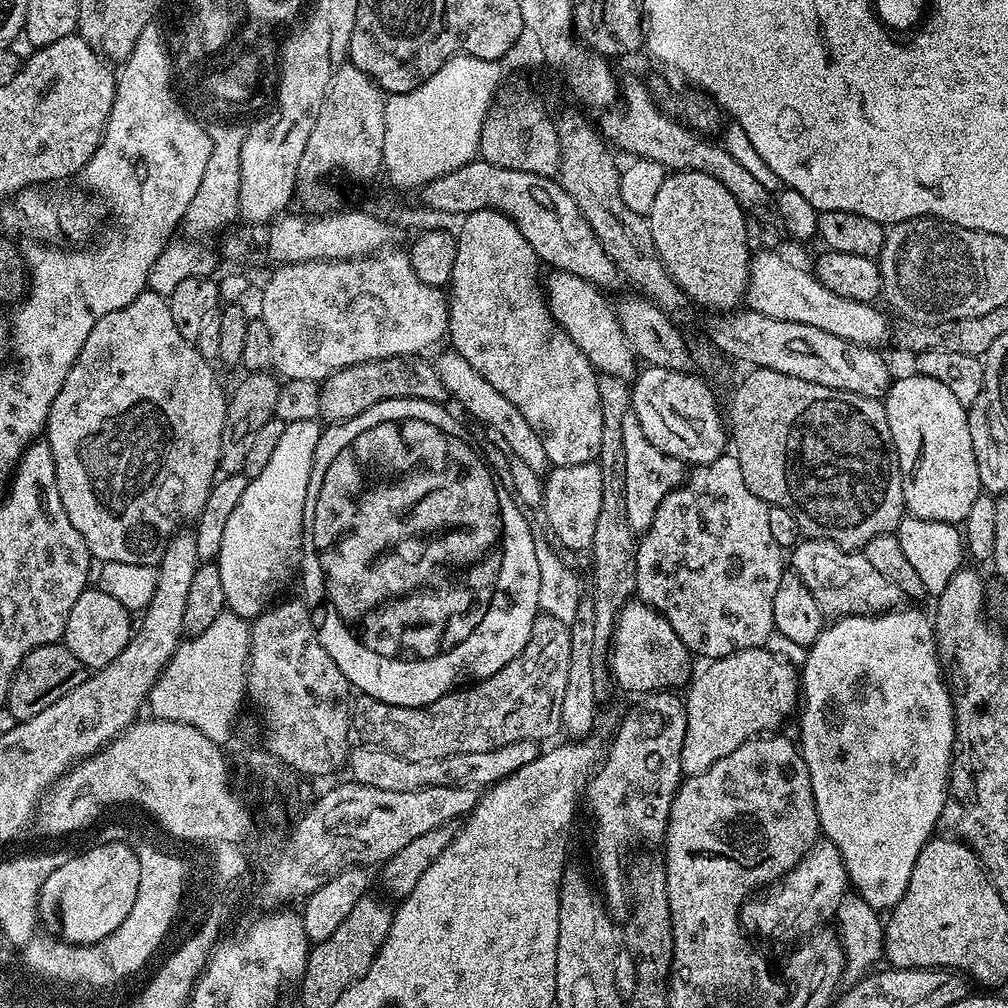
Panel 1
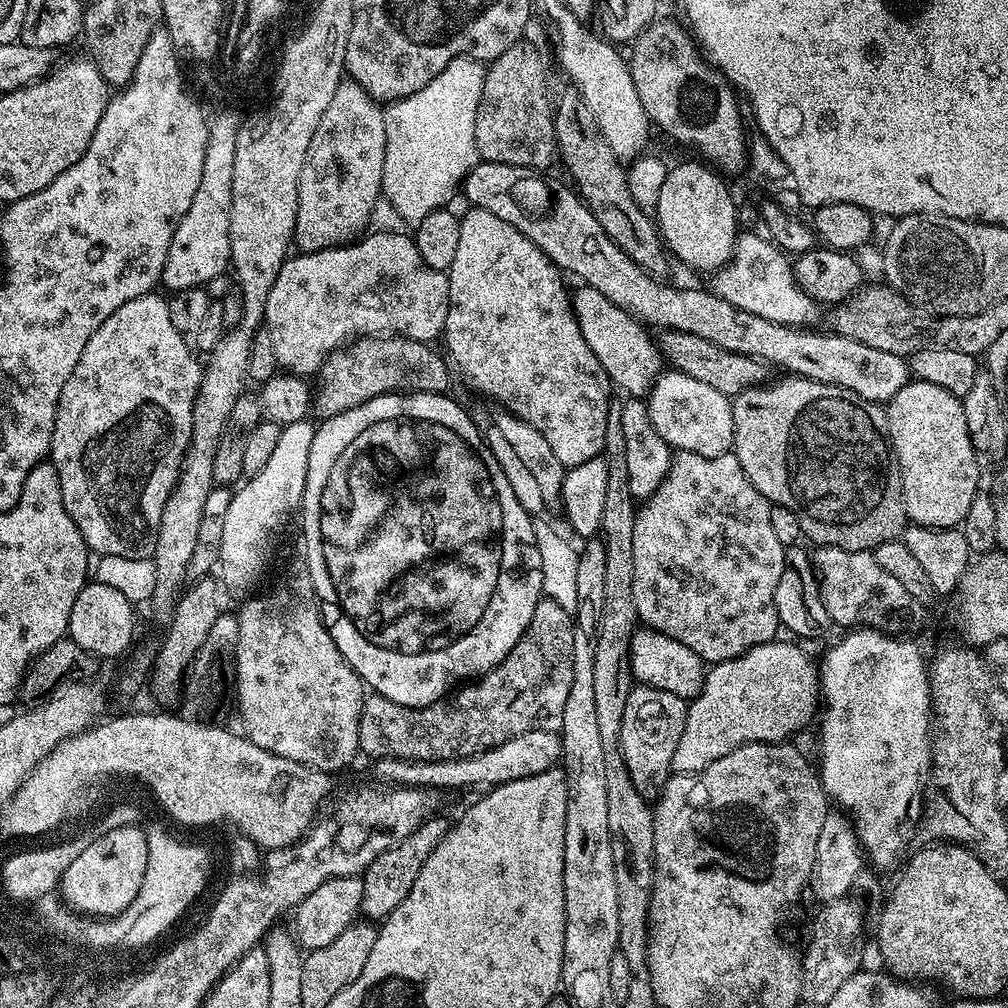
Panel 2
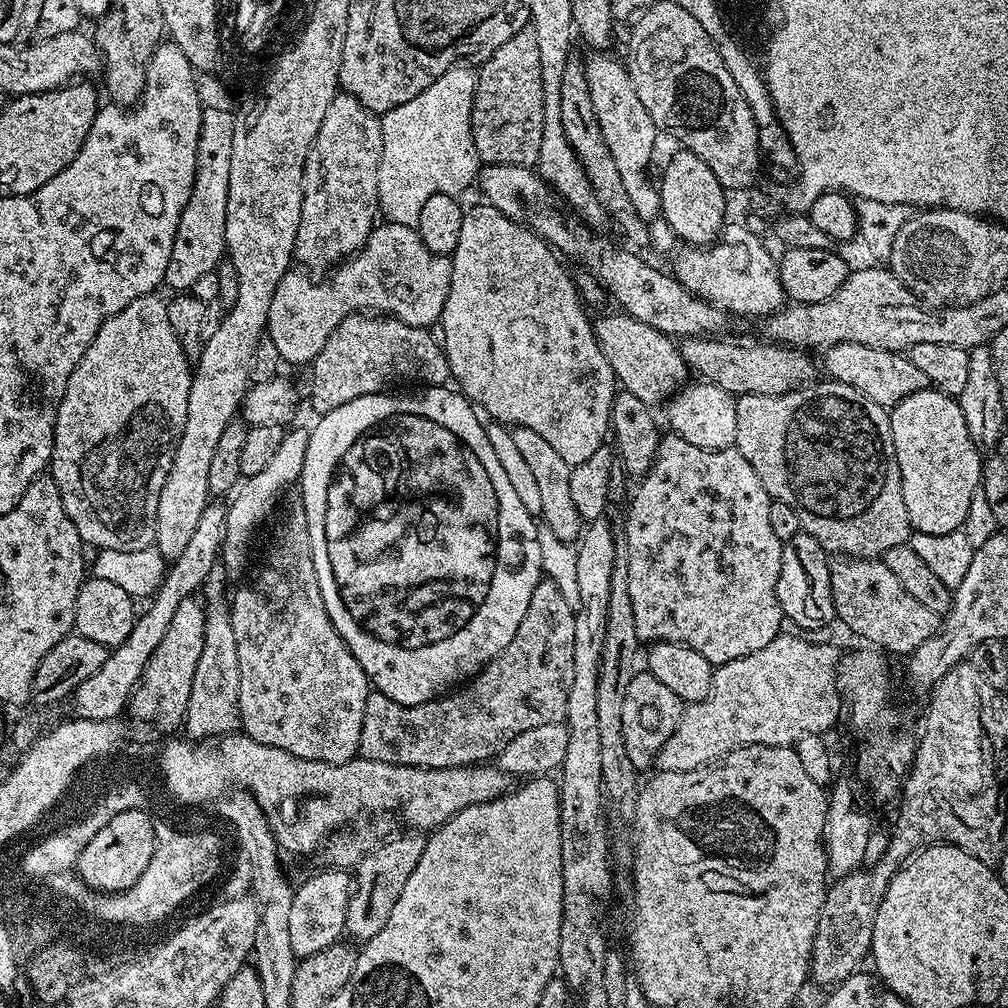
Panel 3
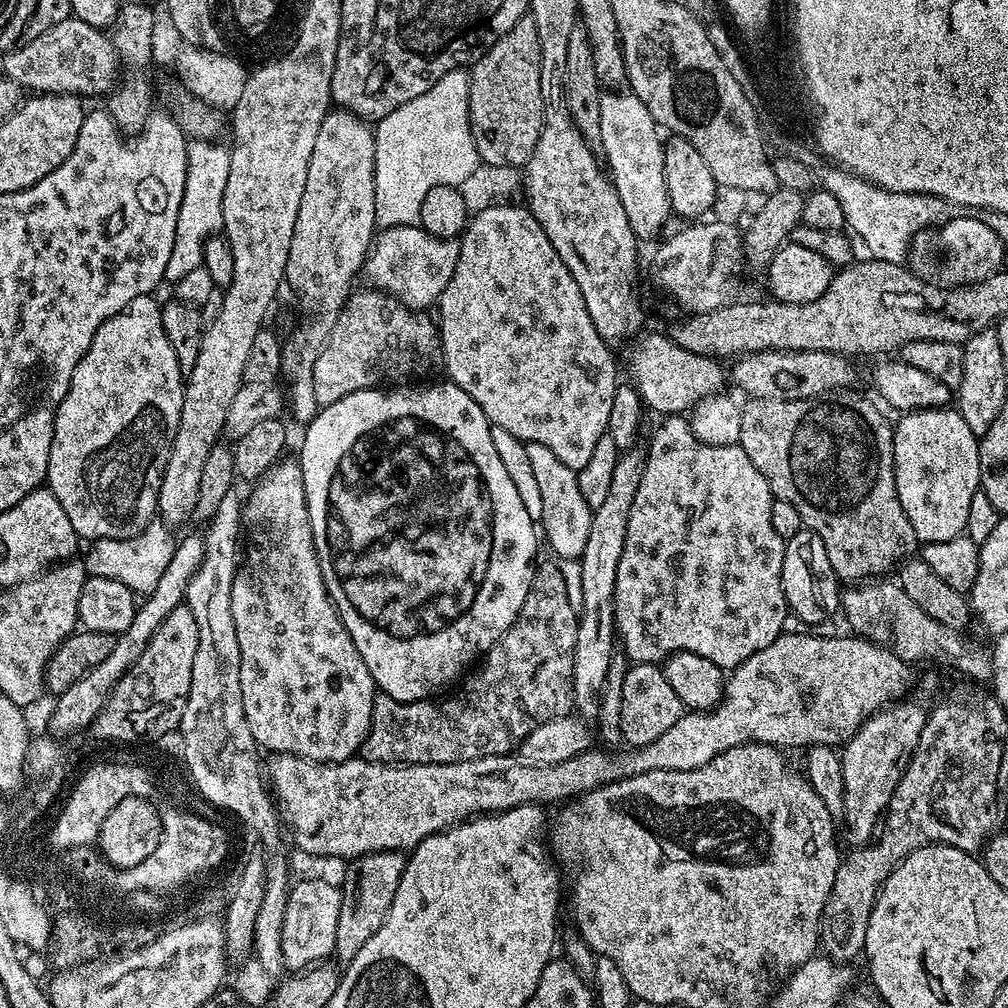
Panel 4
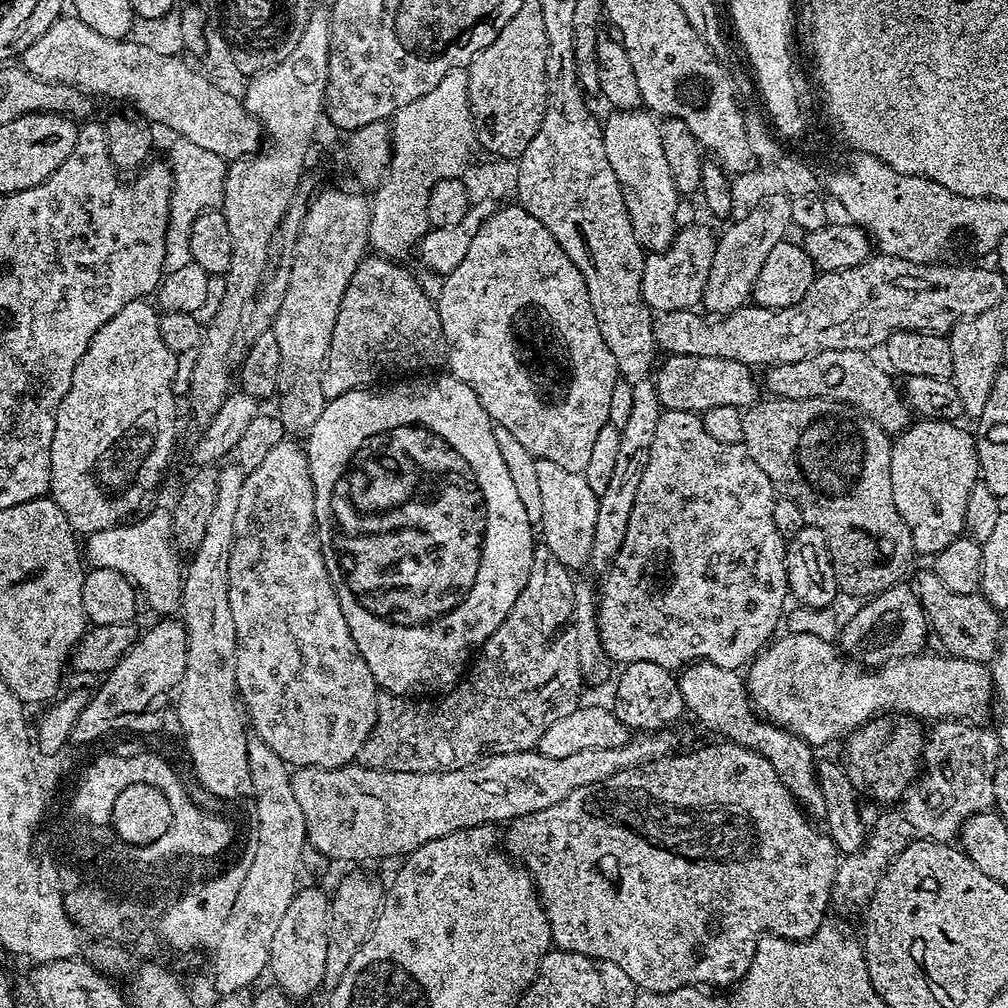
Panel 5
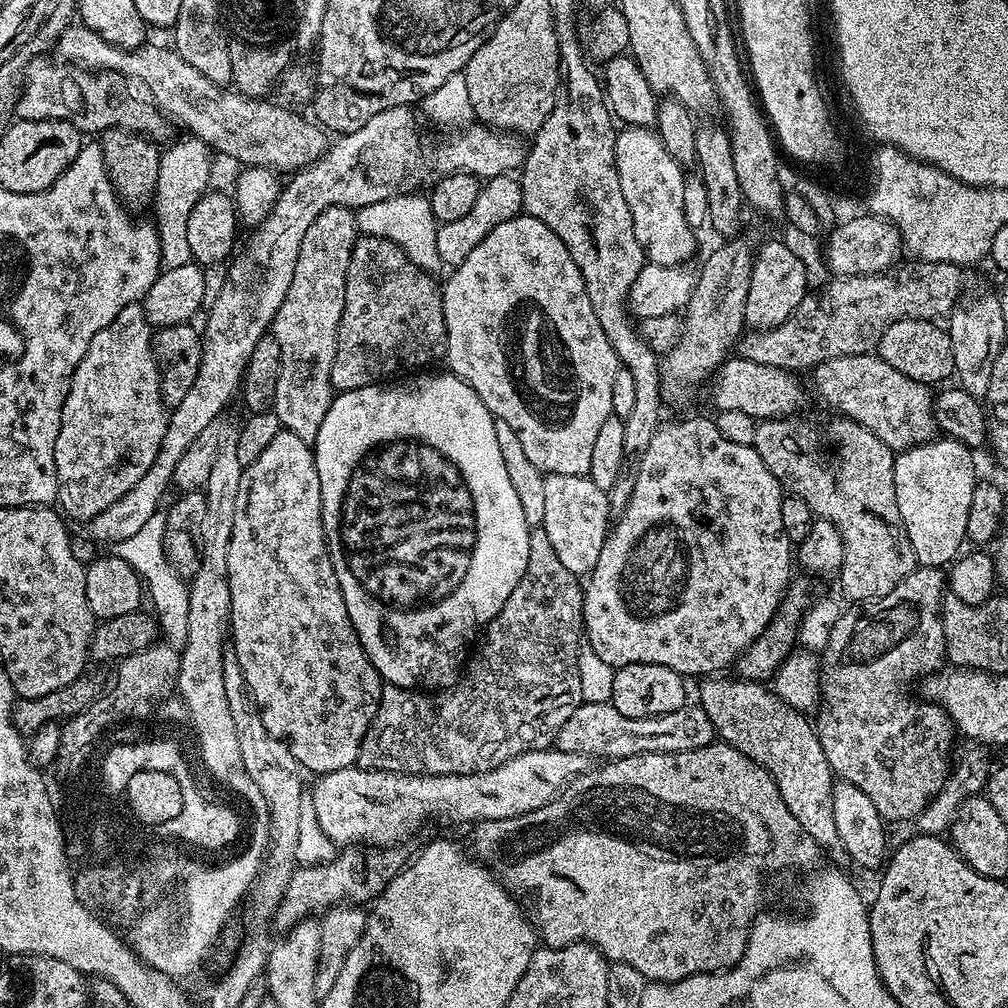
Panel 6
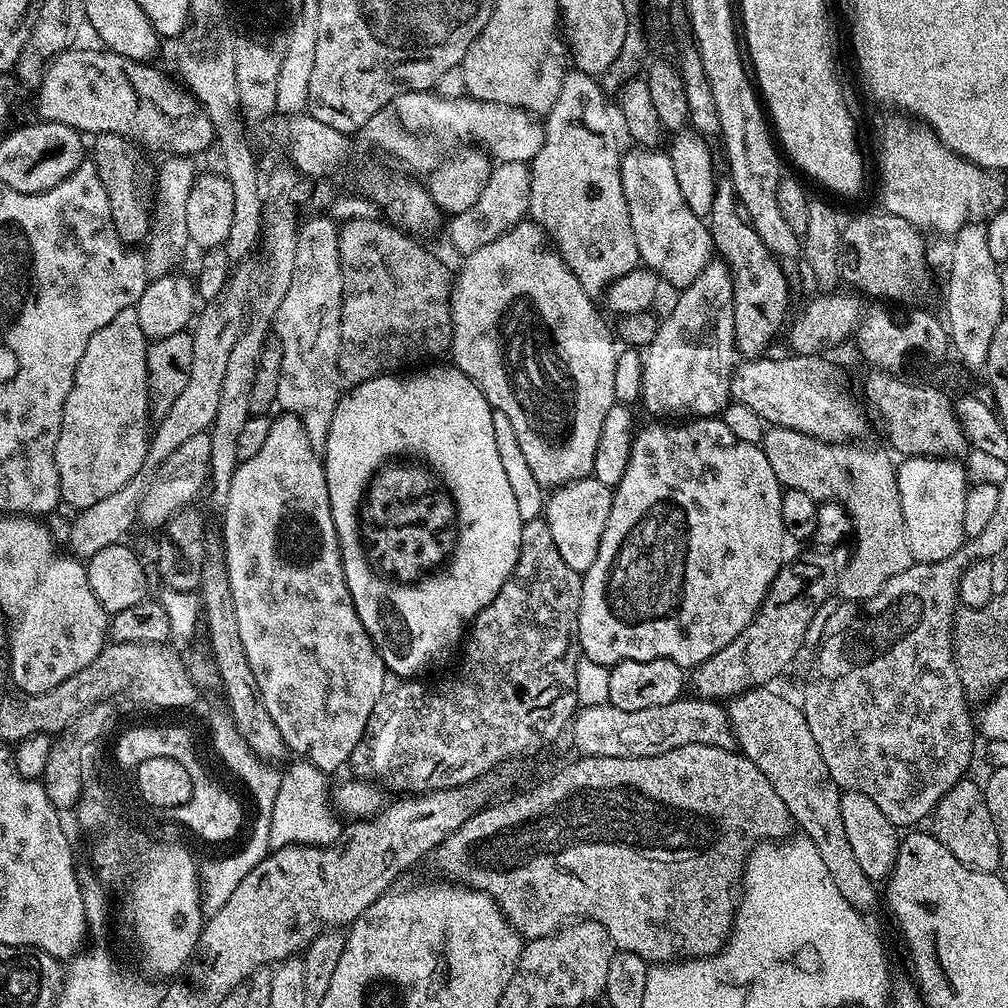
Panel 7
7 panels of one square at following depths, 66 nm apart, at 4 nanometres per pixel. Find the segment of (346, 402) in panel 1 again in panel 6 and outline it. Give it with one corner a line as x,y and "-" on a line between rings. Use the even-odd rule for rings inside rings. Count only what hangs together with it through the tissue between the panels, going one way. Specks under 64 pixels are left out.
361,235
357,239
354,250
350,254
350,270
346,274
346,298
342,306
342,318
338,322
338,342
334,350
334,362
330,370
330,378
332,379
333,389
337,393
349,392
350,390
358,390
362,386
370,386
387,381
395,372
404,372
407,368
420,368
416,370
424,370
427,364
432,364
435,360
443,361
446,356
446,322
442,314
442,288
439,283
435,284
433,273
423,272
418,266
414,266
410,262
410,258
406,258
406,254
394,242
390,242
386,238
378,238
377,236

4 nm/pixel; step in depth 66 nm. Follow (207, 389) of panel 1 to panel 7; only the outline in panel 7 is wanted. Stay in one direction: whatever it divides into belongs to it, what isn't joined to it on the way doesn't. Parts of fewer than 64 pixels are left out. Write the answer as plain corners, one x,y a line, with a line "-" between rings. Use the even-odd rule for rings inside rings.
135,308
121,310
114,318
110,318
110,322
106,322
106,326
102,326
102,330
98,330
98,334
94,334
94,338
90,338
90,342
86,342
86,350
82,353
82,358
76,367
72,389
64,403
64,409
62,410
62,426
60,427
58,442
54,450
54,462
58,466
60,498
65,505
69,504
72,510
89,508
90,506
94,506
94,502
102,502
102,498
110,498
110,494
115,494
117,490
122,490
122,486
126,486
126,482
130,482
134,478
134,474
138,474
138,470
142,470
142,466
148,462
150,413
148,410
148,371
146,370
146,354
148,353
149,343
150,341
142,334
142,326
138,322
138,314

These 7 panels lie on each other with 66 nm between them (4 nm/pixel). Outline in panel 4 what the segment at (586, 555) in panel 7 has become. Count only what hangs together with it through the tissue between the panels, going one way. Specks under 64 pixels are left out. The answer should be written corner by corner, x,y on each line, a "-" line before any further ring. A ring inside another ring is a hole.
525,444
525,448
542,497
542,518
538,524
543,539
544,536
548,539
549,546
560,555
561,561
579,561
582,550
586,550
594,509
588,505
586,498
582,498
582,490
578,490
577,469
566,466
566,462
558,462
558,458
554,458
546,446

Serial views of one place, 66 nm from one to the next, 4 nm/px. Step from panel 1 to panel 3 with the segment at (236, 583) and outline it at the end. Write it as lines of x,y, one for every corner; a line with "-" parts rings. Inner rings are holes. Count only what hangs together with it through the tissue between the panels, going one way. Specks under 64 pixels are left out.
292,426
287,429
282,438
282,443
278,445
278,450
274,453
274,458
270,458
270,463
261,472
247,477
235,489
234,495
228,504
226,514
226,530
224,531
224,547
222,549
222,564
224,562
229,573
236,572
248,560
248,543
252,540
252,535
256,532
256,527
267,518
272,512
272,507
280,500
280,492
284,492
288,487
295,485
302,474
302,466
306,458
306,446
308,445
309,429
296,428

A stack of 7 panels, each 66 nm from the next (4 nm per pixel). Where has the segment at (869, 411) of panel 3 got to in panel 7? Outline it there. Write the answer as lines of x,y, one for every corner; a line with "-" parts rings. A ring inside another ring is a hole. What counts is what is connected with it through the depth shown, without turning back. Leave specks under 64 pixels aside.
769,427
765,431
762,447
770,466
774,466
774,474
778,482
784,488
794,490
806,490
813,494
820,492
840,492
839,503
843,504
848,515
852,517
854,540
856,545
851,545
848,565
840,575
839,595
848,602
859,602
874,598
894,574
902,574
914,563
910,554
910,546
906,542
906,530
902,518
902,502
898,494
898,482
896,481
897,465
892,464
893,457
887,451
880,448
867,448
864,442
845,442
831,444
825,440
814,438
810,434
802,434
798,430
789,428

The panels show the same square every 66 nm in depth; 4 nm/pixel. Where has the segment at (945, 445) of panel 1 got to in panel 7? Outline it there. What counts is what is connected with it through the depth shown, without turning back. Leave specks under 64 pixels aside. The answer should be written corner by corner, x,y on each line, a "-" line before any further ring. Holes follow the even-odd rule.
909,456
903,463
897,467
896,481
910,554
918,564
942,562
942,558
950,558
954,550
961,548
966,539
962,521
970,479
956,458

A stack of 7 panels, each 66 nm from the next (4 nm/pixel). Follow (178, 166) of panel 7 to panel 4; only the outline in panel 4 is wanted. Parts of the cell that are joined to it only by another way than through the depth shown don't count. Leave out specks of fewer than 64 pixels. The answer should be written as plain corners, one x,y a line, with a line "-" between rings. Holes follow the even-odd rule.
188,140
186,150
186,190
182,190
182,206
178,210
178,226
174,230
174,250
170,250
170,262
166,262
164,280
175,282
186,278
190,270
203,265
203,248
209,237
215,237
223,229
222,194
226,194
226,178
230,178
231,151
216,140

